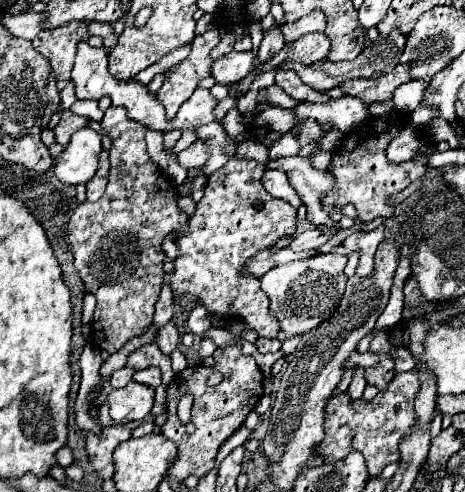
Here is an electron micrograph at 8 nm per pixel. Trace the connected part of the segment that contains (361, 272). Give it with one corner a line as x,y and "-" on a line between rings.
378,226
372,232
354,232
344,240
344,246
352,252
360,254
360,262
356,268
358,276
368,276
374,268
374,254
380,246
380,242
384,240
384,226

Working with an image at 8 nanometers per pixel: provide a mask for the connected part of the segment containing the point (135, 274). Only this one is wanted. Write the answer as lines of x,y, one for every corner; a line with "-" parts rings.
110,106
104,112
102,126
112,138
110,182
112,192
98,202
82,202
70,222
68,240
72,244
74,264
86,286
98,300
92,334
100,350
118,352
126,340
142,334
154,316
154,304
164,284
162,242
168,234
176,238
188,232
188,214
178,208
178,190
172,180
152,162
146,152
146,126
130,120
124,108

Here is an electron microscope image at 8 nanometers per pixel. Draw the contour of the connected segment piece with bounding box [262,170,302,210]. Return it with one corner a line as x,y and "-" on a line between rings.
266,170
262,184
264,184
264,188
266,188
272,196
286,200
286,202
288,202
290,206
294,206
296,210
302,206
302,198
296,194
296,190
292,188
292,184
290,184
288,178
284,176
284,172
280,172
280,170

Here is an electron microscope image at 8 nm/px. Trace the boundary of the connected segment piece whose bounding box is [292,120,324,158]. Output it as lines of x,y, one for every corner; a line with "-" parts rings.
306,120
304,124
298,124
298,126
292,130
292,134
296,134
298,140
300,140
300,146
302,146
300,156
308,158
310,152
320,150
314,142
316,142
320,136
324,136
324,130
322,130
314,120

